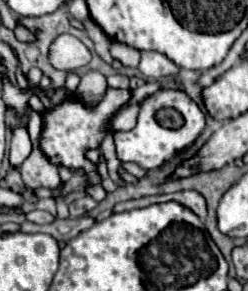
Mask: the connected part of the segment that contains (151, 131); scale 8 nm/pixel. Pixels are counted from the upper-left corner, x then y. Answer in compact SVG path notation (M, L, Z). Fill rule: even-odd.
M159 88L155 94L147 96L139 104L139 116L137 116L137 126L131 132L115 132L115 146L117 146L117 158L125 162L137 162L143 168L159 168L165 160L173 158L179 154L183 148L191 146L193 140L203 132L205 128L205 114L203 110L185 94L185 90L171 90L171 88ZM171 106L183 114L185 124L177 130L161 128L155 120L155 112L159 108Z

